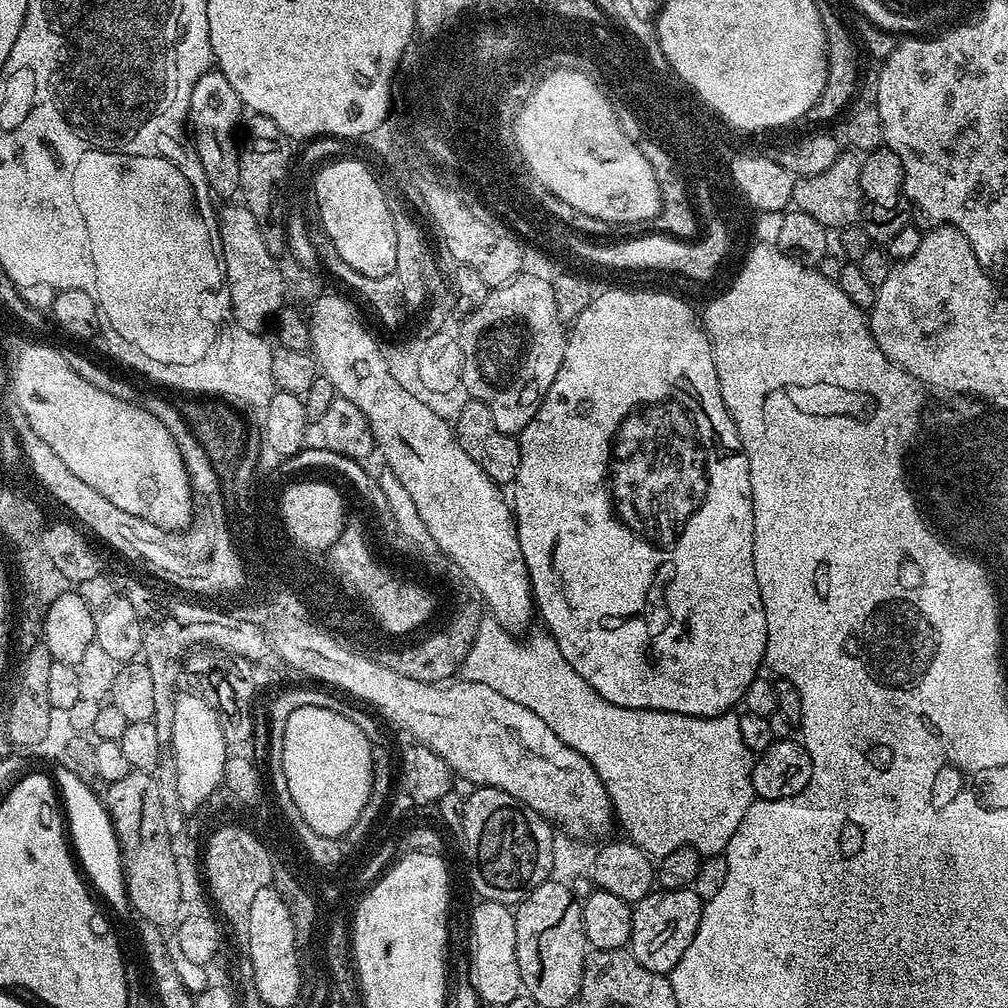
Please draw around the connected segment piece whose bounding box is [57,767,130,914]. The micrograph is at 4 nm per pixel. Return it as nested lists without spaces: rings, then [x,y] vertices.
[[[71,767],[57,770],[62,785],[62,801],[71,808],[71,823],[75,829],[76,843],[79,844],[81,857],[79,865],[91,884],[91,887],[110,904],[109,909],[118,914],[129,911],[128,891],[122,878],[112,885],[112,866],[122,866],[120,844],[117,842],[116,832],[113,830],[112,820],[105,808],[101,797],[73,771]]]

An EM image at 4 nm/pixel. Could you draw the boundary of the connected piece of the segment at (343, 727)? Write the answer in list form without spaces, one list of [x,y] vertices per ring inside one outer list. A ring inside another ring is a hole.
[[[302,706],[286,719],[282,769],[306,826],[320,835],[344,836],[358,821],[372,786],[373,745],[350,719],[334,710]]]

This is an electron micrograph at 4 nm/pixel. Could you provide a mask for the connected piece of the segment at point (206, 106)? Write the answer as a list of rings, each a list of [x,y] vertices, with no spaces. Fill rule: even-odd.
[[[210,70],[198,78],[190,98],[190,136],[196,146],[196,153],[202,162],[206,182],[213,193],[224,198],[232,198],[240,191],[240,150],[238,137],[242,132],[242,121],[245,119],[244,103],[238,98],[234,86],[226,82],[219,70]],[[240,119],[241,124],[240,124]],[[237,135],[237,136],[236,136]],[[233,195],[233,196],[232,196]]]

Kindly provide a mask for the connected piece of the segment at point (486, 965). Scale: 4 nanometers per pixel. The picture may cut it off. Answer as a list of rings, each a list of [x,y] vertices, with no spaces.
[[[481,899],[480,904],[472,908],[472,940],[470,939],[470,975],[472,986],[481,1001],[488,1004],[507,1006],[516,996],[521,995],[520,971],[516,957],[516,917],[513,909],[507,904],[499,904],[493,900]]]

